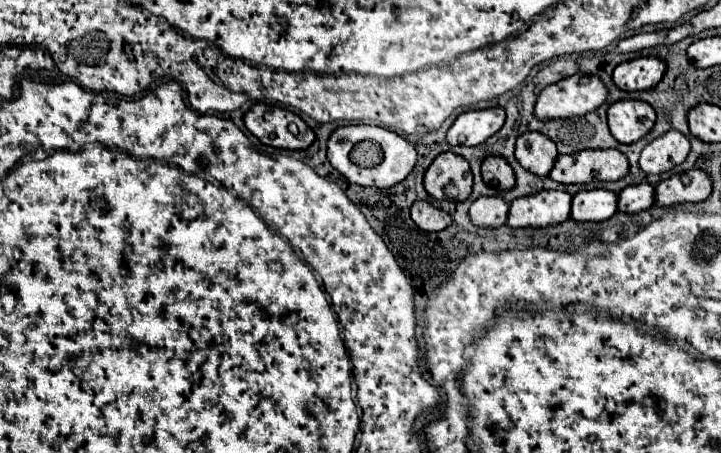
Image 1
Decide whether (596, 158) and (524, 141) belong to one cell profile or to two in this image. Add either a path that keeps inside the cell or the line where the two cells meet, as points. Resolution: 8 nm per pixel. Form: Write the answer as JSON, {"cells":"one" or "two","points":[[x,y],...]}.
{"cells":"two","points":[[548,177],[550,170],[553,169],[553,167],[555,166],[555,163],[557,162],[557,157],[560,154]]}

